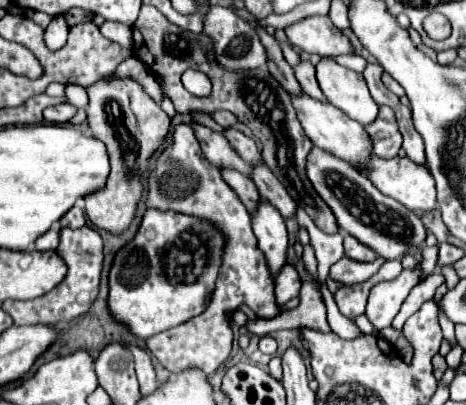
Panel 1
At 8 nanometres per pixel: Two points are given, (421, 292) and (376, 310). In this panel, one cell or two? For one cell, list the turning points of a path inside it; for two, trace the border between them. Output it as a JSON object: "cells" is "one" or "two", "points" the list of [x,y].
{"cells":"two","points":[[391,327],[392,320],[398,315],[402,304],[410,295],[411,289],[421,281]]}

